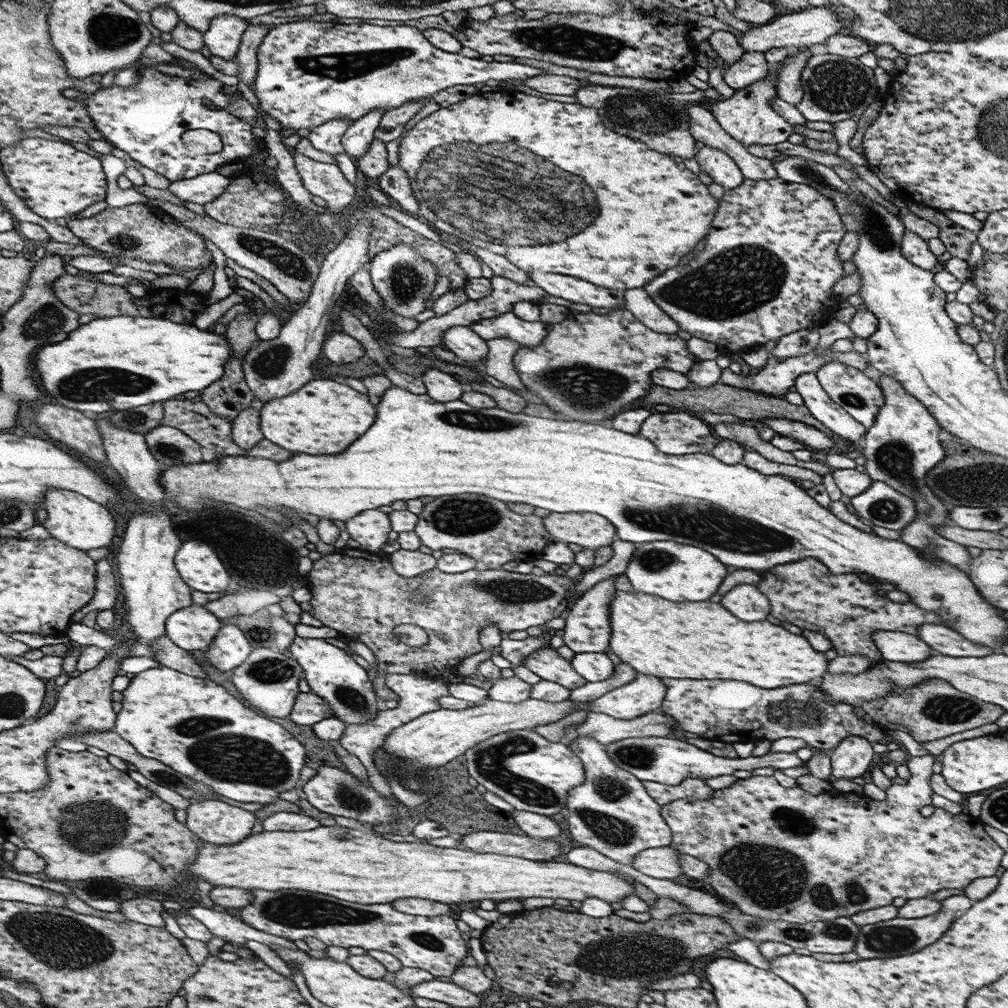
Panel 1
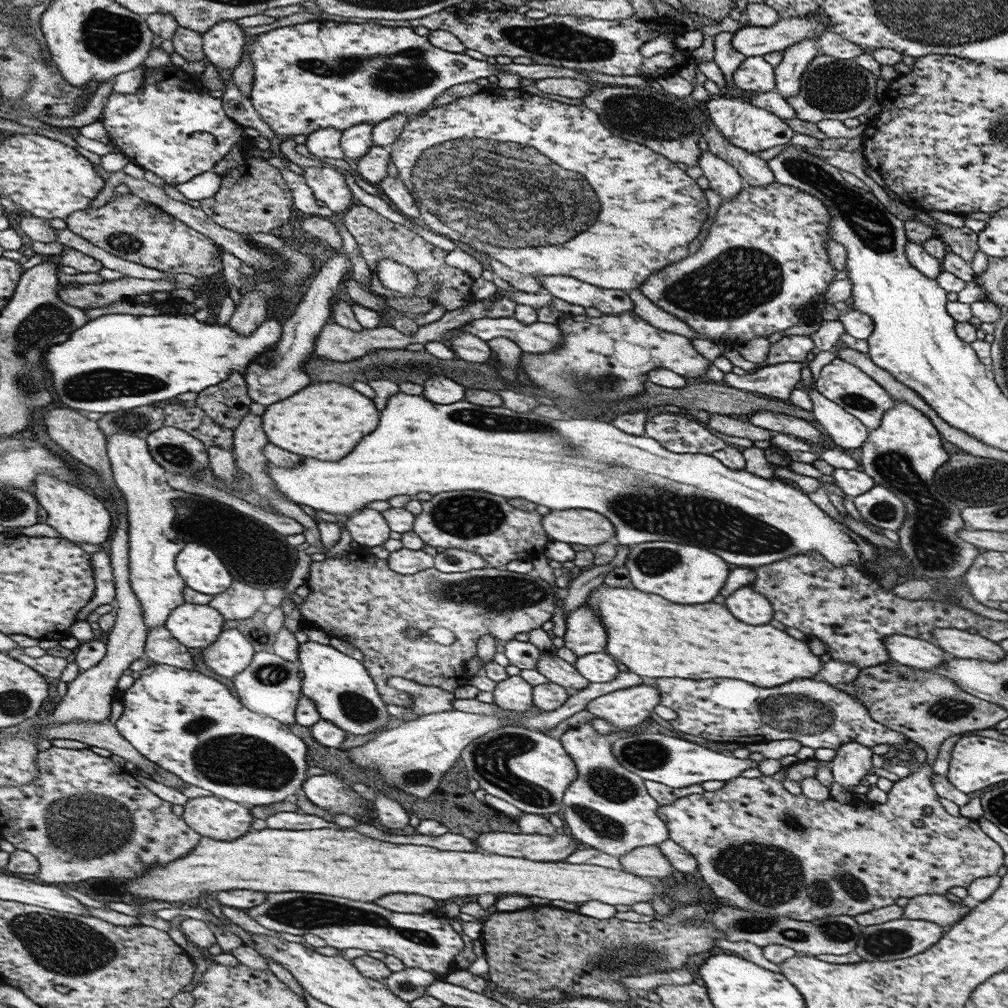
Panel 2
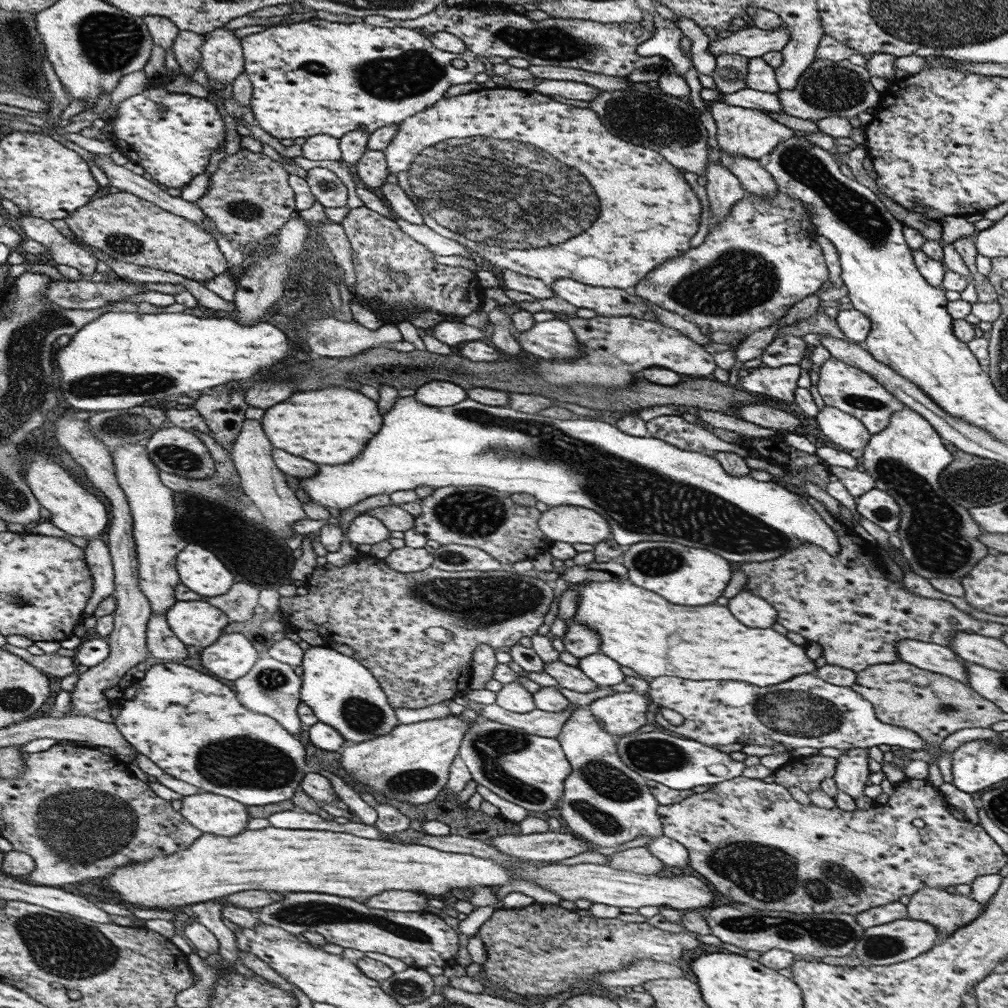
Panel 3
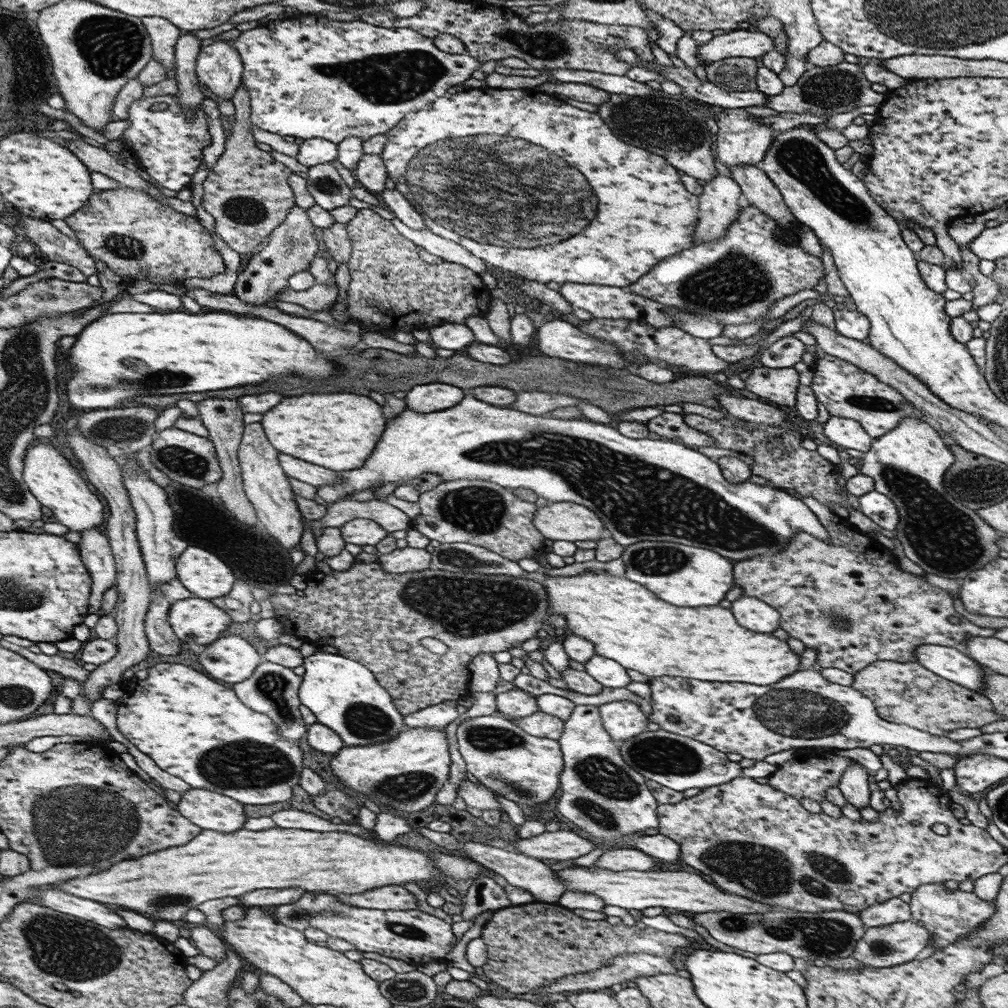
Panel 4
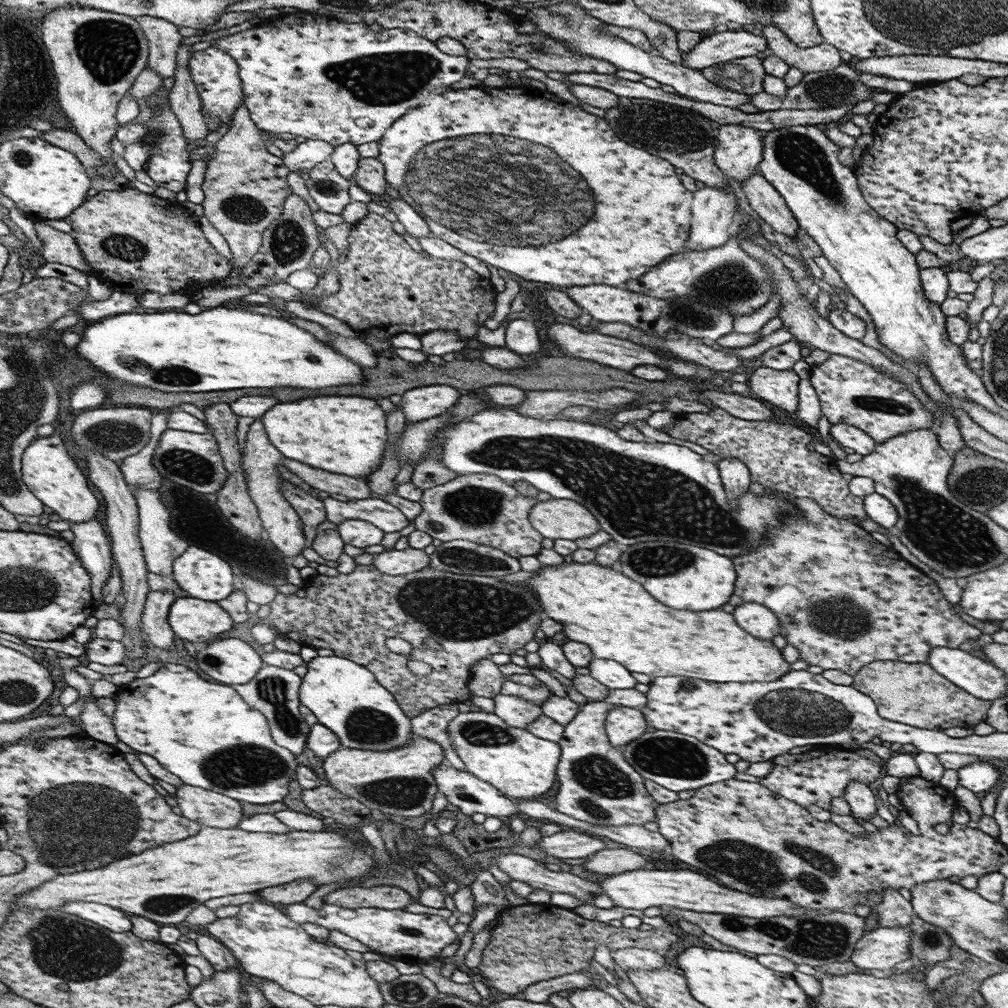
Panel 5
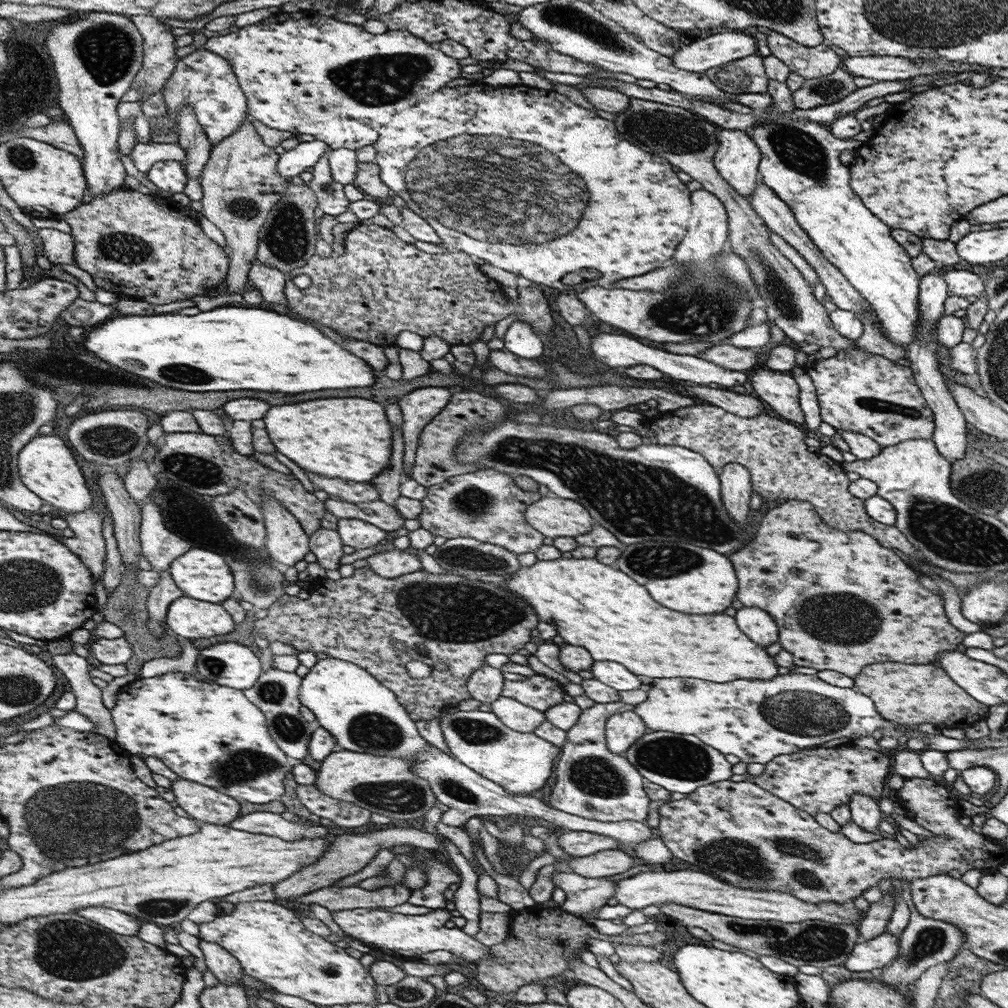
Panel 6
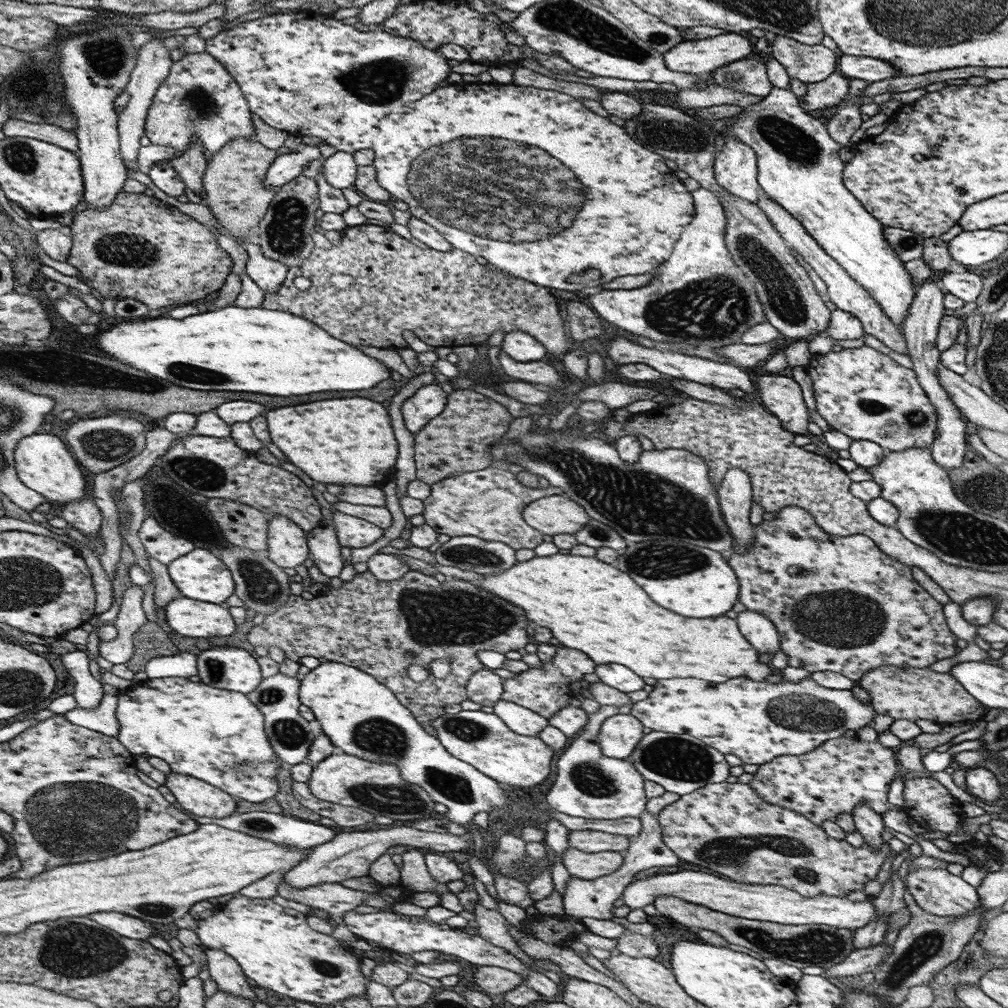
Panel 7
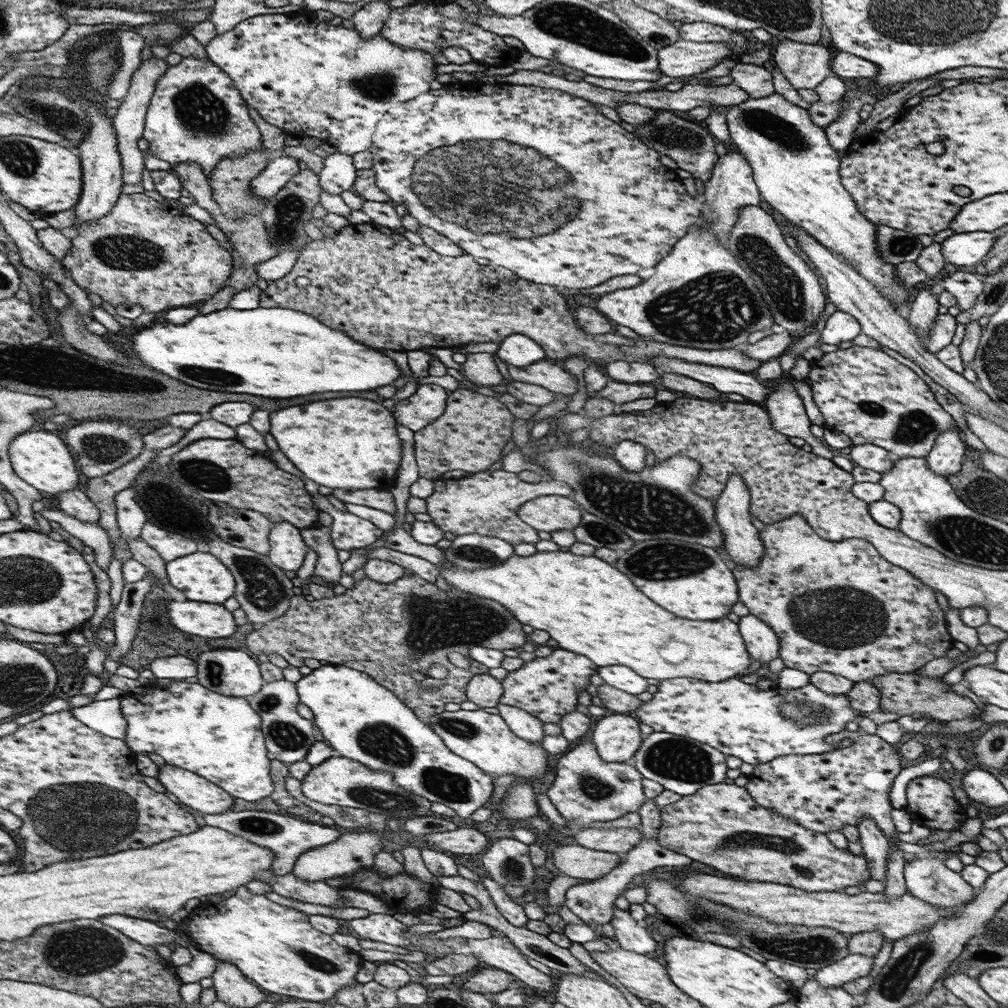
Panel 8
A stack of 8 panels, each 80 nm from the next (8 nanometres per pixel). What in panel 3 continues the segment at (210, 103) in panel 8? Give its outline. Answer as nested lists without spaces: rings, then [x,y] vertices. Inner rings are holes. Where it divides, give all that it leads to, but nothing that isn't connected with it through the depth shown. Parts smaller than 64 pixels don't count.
[[[220,27],[204,37],[201,61],[208,78],[226,86],[246,71],[242,40],[233,30]]]

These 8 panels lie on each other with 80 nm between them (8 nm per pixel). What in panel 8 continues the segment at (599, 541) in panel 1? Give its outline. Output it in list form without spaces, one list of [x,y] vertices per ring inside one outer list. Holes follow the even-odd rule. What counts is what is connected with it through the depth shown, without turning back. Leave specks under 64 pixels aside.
[[[540,496],[524,503],[519,508],[519,516],[532,528],[542,532],[574,530],[583,515],[578,505],[570,496]]]

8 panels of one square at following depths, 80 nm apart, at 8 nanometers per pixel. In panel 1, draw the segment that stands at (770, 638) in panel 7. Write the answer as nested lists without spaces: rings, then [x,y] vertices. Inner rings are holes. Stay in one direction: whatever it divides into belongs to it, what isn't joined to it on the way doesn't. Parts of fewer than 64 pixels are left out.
[[[740,584],[732,588],[732,592],[722,598],[722,606],[728,608],[736,618],[746,622],[764,620],[770,612],[768,598],[752,584]]]

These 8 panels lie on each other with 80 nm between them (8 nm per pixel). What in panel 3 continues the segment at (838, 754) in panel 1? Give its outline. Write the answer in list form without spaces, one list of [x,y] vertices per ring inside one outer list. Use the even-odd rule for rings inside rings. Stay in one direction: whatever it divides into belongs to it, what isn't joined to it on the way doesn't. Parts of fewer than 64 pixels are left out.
[[[858,747],[849,748],[837,758],[833,779],[837,788],[855,798],[864,795],[871,770],[868,767],[868,750]]]

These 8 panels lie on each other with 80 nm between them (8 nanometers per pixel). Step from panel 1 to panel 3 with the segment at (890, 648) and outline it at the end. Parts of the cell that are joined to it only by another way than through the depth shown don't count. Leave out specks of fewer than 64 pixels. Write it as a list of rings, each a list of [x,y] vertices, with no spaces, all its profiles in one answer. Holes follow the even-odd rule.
[[[904,639],[896,643],[896,650],[900,661],[967,684],[965,661],[950,646]]]

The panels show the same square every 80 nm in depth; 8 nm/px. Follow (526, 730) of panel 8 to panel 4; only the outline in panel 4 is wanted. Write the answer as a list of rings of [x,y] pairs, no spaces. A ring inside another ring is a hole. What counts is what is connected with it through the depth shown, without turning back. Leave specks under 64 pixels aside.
[[[510,689],[508,692],[497,694],[495,697],[497,709],[504,718],[508,718],[512,722],[514,719],[527,717],[539,711],[535,697],[522,689]]]

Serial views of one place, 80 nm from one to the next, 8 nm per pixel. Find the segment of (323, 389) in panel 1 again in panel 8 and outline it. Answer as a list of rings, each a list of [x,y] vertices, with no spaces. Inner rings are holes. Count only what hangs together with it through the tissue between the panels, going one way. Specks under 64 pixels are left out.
[[[366,398],[320,400],[272,412],[270,430],[279,449],[305,477],[331,489],[389,490],[402,456],[394,416]]]

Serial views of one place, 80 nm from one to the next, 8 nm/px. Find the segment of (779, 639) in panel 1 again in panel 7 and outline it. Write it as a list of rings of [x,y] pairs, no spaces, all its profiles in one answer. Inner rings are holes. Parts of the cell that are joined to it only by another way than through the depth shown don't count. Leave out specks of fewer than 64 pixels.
[[[561,551],[484,576],[477,587],[524,608],[528,620],[550,628],[563,646],[588,652],[596,664],[624,664],[632,672],[656,680],[692,676],[724,682],[746,676],[746,679],[764,681],[775,672],[771,664],[758,660],[760,652],[744,640],[736,620],[726,616],[696,620],[674,614],[652,602],[626,572],[596,556],[572,556]]]

